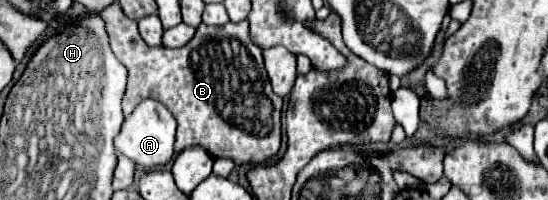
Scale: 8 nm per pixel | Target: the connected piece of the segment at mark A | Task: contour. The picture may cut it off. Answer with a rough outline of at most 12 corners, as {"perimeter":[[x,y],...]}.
{"perimeter":[[145,99],[123,121],[115,149],[137,167],[173,157],[175,117]]}

